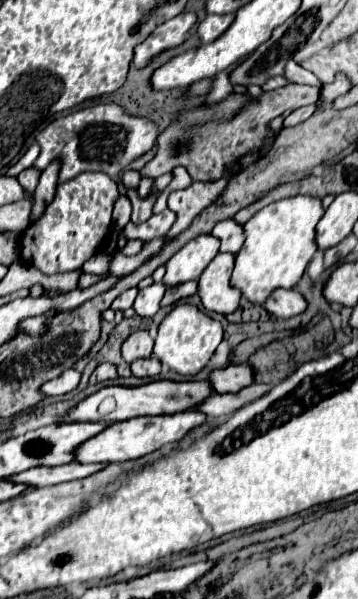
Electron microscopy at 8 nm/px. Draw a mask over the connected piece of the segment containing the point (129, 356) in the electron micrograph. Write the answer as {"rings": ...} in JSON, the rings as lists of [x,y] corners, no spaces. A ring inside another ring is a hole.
{"rings":[[[136,330],[124,340],[122,358],[126,362],[134,362],[138,358],[150,358],[152,356],[152,346],[154,346],[154,340],[148,334],[148,330]]]}

